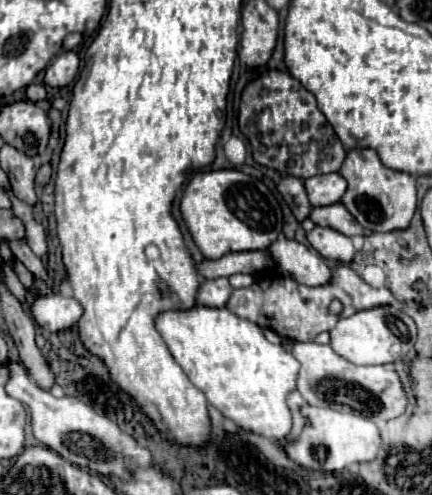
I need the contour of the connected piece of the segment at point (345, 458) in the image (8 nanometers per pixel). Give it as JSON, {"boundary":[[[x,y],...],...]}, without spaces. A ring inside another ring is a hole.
{"boundary":[[[301,407],[301,413],[307,417],[305,431],[295,443],[285,445],[285,451],[293,461],[309,469],[325,471],[343,471],[353,463],[365,463],[377,459],[381,451],[381,433],[373,421],[361,417],[359,413],[341,413],[325,407]],[[319,449],[325,449],[325,457],[319,455]]]}

